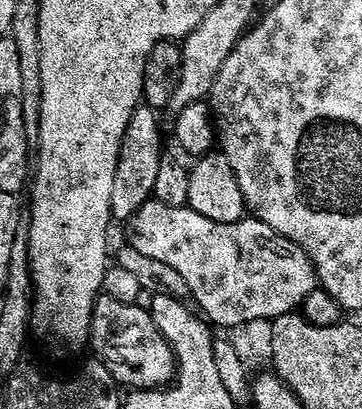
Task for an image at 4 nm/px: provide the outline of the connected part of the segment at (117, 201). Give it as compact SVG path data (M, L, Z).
M147 106L138 107L131 117L131 125L127 125L127 133L123 137L123 145L119 153L119 165L115 169L115 189L111 189L111 209L113 218L121 225L143 209L153 199L155 181L159 178L159 165L163 148L161 148L161 123L158 112Z

